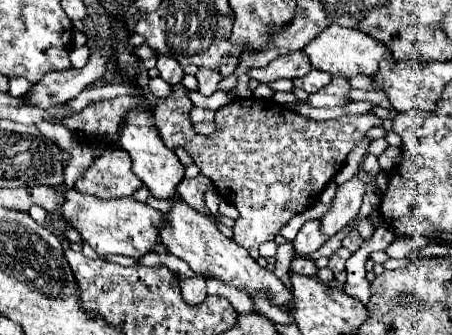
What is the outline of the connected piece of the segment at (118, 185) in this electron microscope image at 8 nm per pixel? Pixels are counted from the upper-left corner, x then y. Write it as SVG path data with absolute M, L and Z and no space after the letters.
M109 149L93 161L93 165L75 181L81 193L93 193L105 199L131 197L143 187L141 179L131 171L131 157L123 149Z

